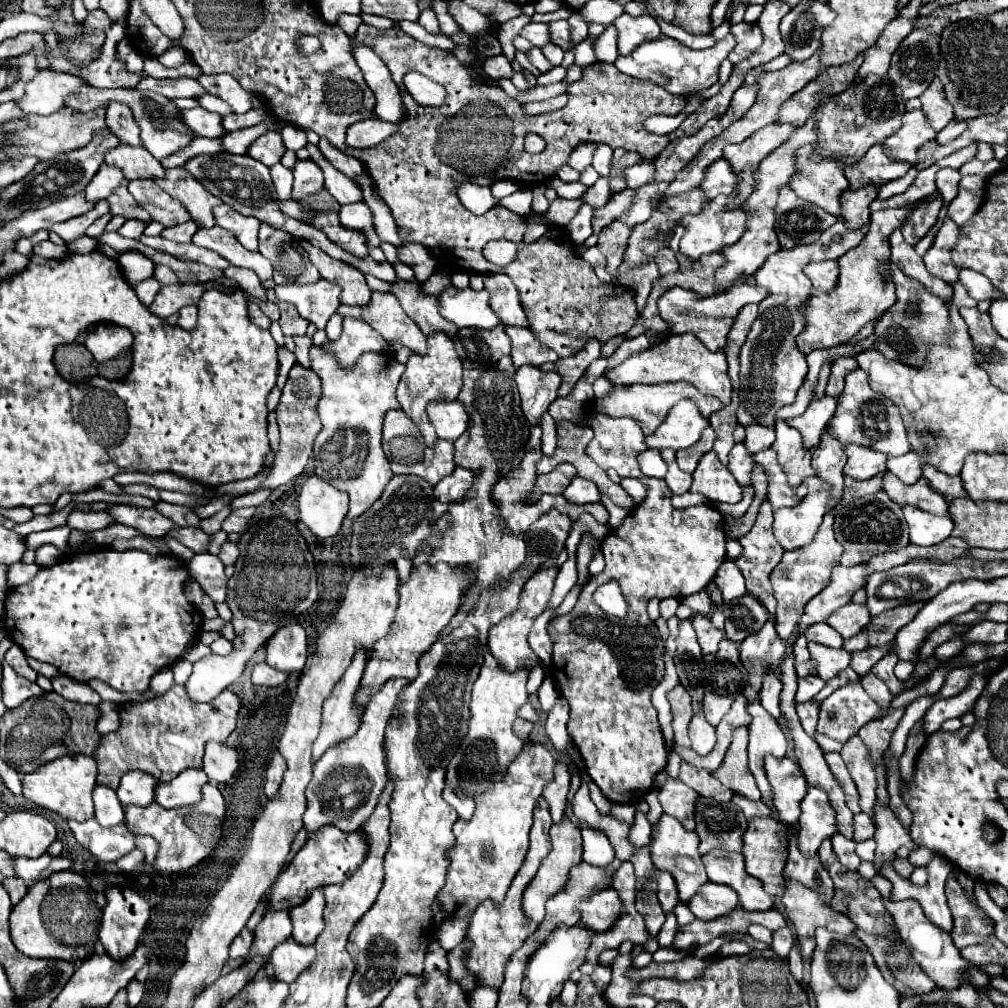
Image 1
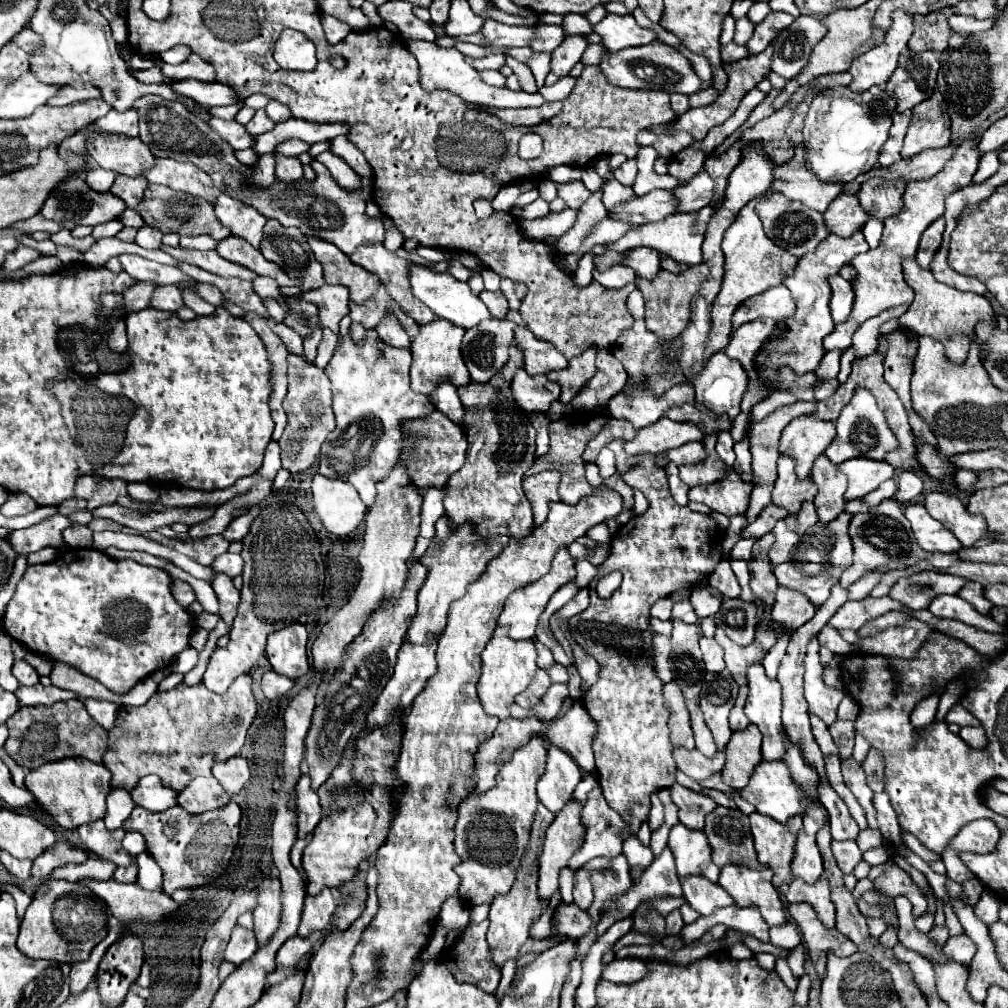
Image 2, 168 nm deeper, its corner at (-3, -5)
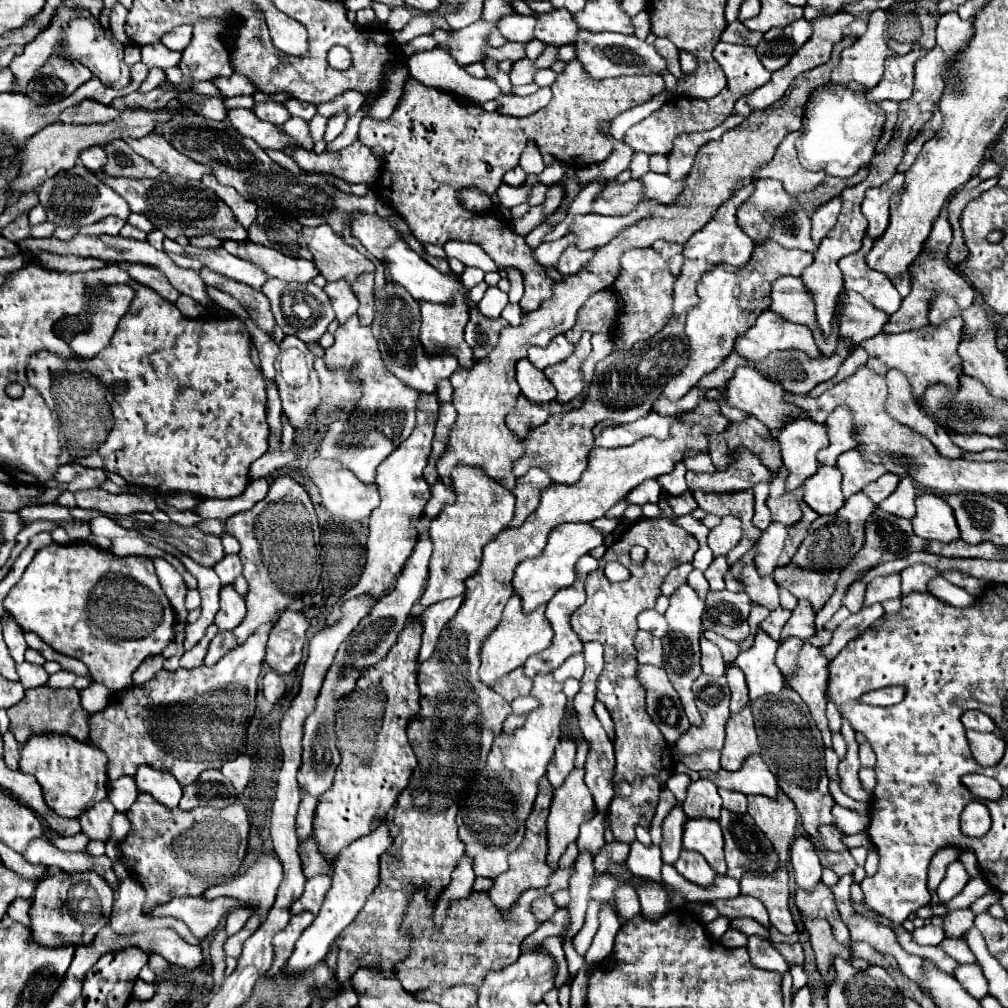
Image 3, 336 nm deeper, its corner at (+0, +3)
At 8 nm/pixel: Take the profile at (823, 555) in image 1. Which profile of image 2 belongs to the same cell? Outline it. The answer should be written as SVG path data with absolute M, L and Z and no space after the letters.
M843 511L831 523L827 523L827 525L817 523L811 529L807 529L807 533L801 537L799 545L791 553L791 557L795 557L795 559L791 559L783 565L777 565L773 569L779 585L787 585L791 589L803 591L811 599L813 605L817 605L817 607L823 605L823 601L827 601L827 597L831 593L831 587L835 583L839 583L841 573L853 561L853 545L851 545L851 537L847 533L847 525L851 523L851 517L853 517L851 513Z

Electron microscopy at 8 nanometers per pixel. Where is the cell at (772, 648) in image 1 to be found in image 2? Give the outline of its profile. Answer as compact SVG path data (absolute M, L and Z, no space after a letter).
M779 585L777 589L777 601L771 611L771 621L787 625L789 629L797 629L799 625L807 623L815 615L815 607L803 593L795 593L795 589L787 589Z

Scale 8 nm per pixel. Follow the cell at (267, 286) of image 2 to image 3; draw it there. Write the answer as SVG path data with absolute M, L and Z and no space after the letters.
M268 279L262 287L262 293L268 297L276 323L282 327L284 335L300 337L304 343L316 343L326 333L326 327L334 321L334 311L328 295L314 283L286 283Z

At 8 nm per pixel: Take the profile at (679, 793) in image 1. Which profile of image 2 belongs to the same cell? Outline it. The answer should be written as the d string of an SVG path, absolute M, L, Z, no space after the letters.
M677 783L673 787L669 787L669 791L671 791L675 805L679 807L679 821L689 829L703 829L705 815L711 813L717 807L717 803L713 799L709 799L707 795L695 793Z

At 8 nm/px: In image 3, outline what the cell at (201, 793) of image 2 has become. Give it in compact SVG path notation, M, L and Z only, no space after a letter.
M206 769L194 783L184 787L184 797L180 801L182 809L194 809L198 805L204 807L228 807L236 801L236 789L232 783L216 769Z

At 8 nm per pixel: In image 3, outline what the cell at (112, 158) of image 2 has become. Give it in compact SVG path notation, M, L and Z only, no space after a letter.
M82 101L76 105L76 109L66 109L60 115L62 123L70 125L92 125L92 123L106 123L118 119L120 113L116 113L112 107L106 105L96 105L94 101Z

